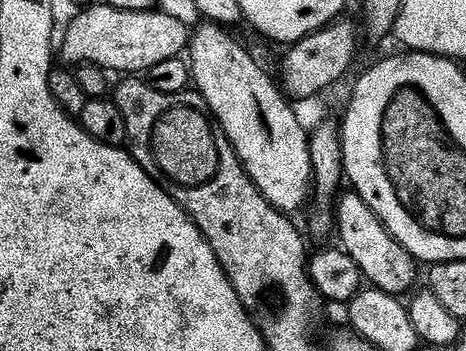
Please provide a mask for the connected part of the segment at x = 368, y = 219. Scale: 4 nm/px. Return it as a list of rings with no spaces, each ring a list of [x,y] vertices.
[[[341,192],[334,201],[334,233],[340,236],[339,248],[354,259],[363,280],[369,286],[390,294],[407,294],[416,281],[416,258],[406,251],[406,247],[402,247],[402,243],[398,243],[398,239],[394,239],[394,235],[380,222],[378,215],[374,215],[374,211],[356,192],[347,192]]]

